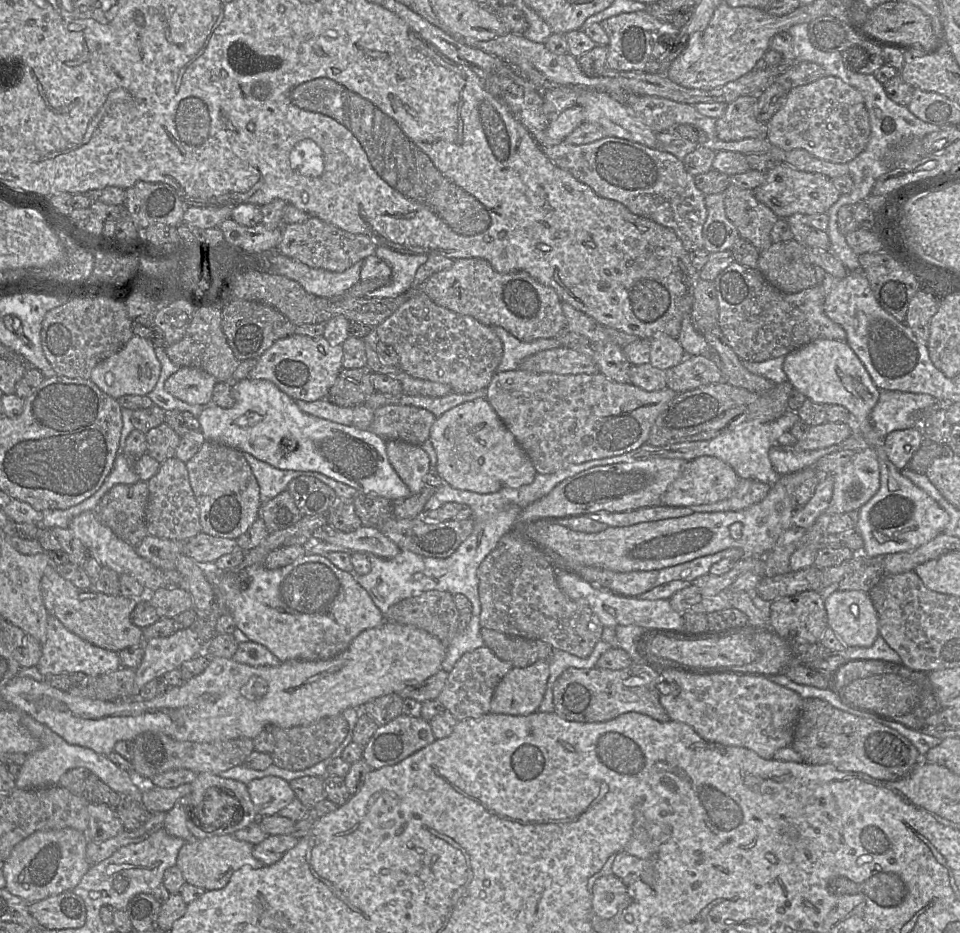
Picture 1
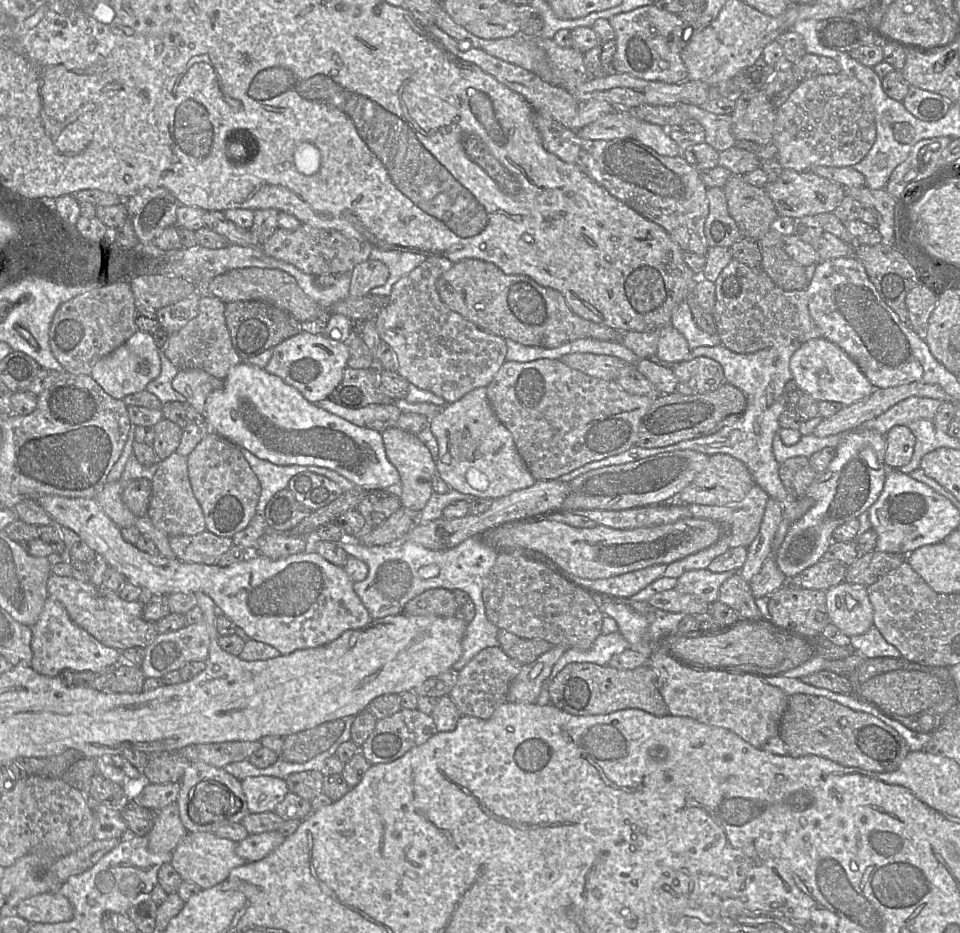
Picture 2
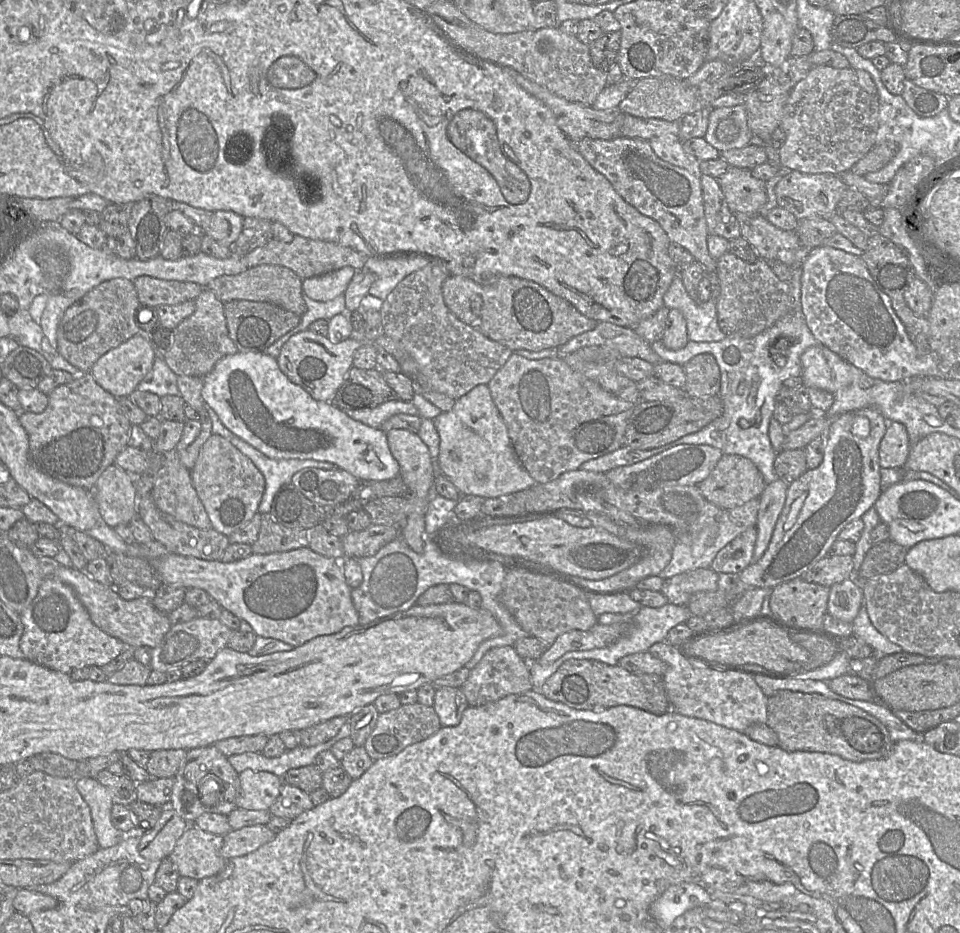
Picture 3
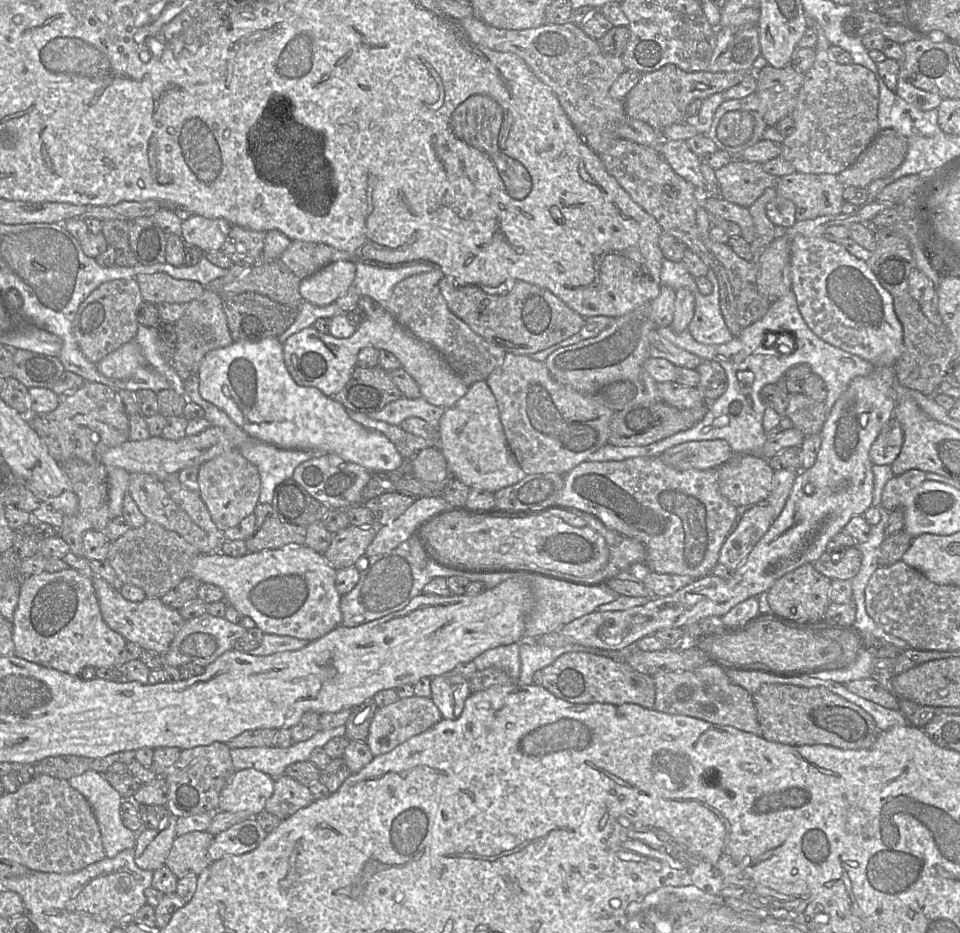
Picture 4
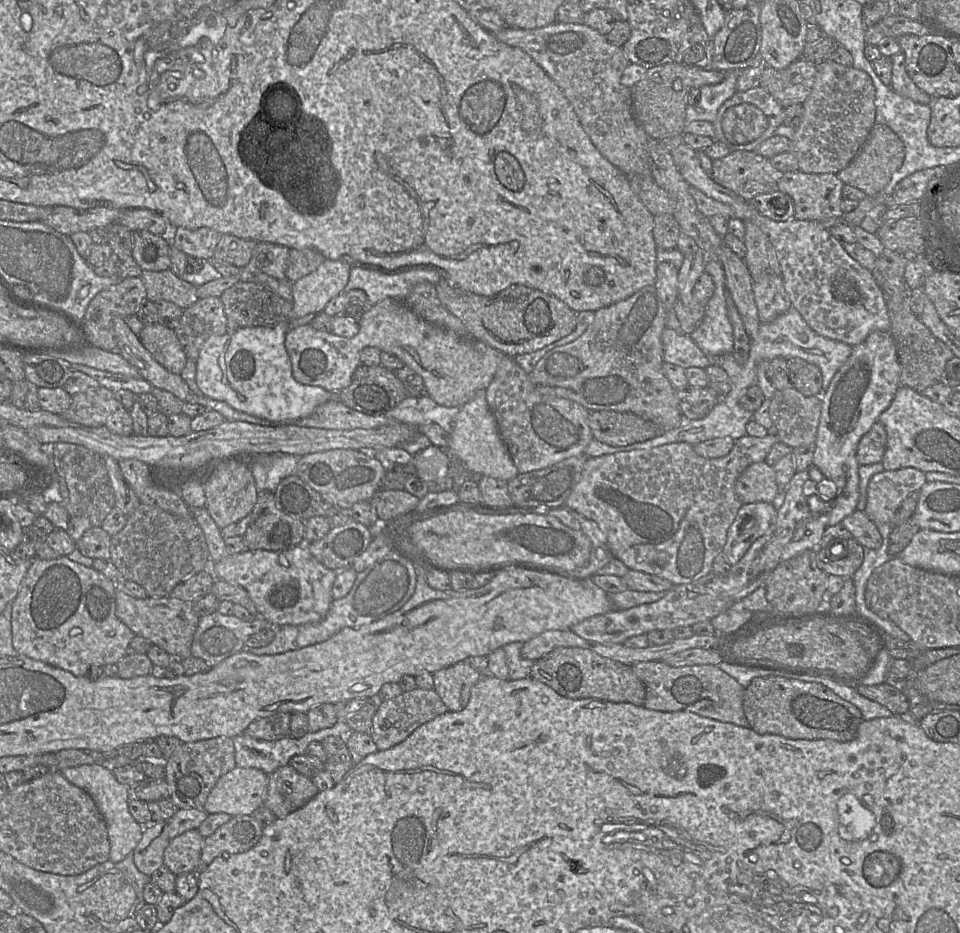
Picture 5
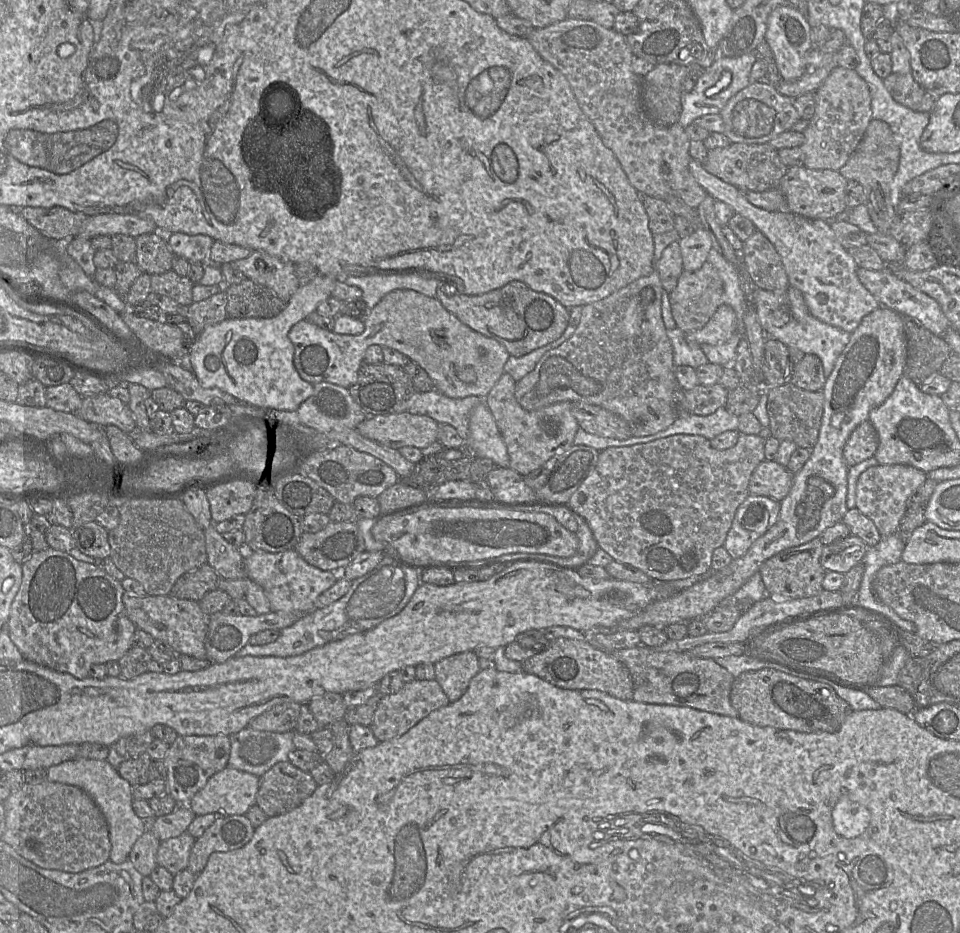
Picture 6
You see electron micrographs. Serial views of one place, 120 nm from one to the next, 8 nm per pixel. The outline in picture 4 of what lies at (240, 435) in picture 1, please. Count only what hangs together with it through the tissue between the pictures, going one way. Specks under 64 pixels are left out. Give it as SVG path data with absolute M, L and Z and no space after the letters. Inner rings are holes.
M269 337L259 342L233 342L229 346L212 350L204 356L197 375L202 398L223 410L244 432L260 441L286 450L336 454L371 473L391 472L403 463L404 458L396 445L384 434L367 429L352 420L341 403L326 396L319 389L299 386L286 368L283 344L276 337Z

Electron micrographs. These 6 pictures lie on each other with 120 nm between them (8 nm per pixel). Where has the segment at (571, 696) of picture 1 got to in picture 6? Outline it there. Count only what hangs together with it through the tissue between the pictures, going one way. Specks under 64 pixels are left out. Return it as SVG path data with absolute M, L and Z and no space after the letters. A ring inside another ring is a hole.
M557 638L546 649L521 662L521 664L524 673L536 675L558 688L568 690L598 690L623 701L633 700L634 684L629 670L613 657L610 652L594 648L585 641Z

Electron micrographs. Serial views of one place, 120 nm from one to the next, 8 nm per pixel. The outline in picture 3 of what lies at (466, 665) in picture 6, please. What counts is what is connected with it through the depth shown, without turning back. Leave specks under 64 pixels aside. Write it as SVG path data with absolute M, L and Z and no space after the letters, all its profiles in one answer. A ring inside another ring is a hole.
M441 687L435 690L433 708L443 727L457 726L468 706L460 688Z

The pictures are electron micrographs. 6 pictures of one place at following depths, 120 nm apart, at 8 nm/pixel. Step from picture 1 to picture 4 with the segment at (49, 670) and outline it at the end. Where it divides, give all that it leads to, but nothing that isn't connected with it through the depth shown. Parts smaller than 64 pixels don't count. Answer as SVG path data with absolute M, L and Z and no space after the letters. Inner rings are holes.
M71 567L22 578L12 625L15 656L72 676L89 666L113 668L127 643L104 622L91 576Z

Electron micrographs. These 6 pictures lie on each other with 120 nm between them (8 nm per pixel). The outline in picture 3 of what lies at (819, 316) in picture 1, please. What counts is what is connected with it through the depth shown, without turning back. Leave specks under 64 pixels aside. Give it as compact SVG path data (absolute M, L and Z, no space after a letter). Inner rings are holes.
M728 251L717 260L714 276L718 288L718 325L726 336L752 338L771 327L790 309L789 282L781 281L763 259L747 263Z

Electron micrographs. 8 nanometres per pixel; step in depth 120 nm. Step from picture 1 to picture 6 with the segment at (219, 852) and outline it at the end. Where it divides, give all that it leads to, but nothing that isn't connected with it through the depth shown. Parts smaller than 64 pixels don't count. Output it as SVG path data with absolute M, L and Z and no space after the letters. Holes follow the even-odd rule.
M188 832L160 842L156 855L157 865L167 869L172 875L187 869L195 838Z

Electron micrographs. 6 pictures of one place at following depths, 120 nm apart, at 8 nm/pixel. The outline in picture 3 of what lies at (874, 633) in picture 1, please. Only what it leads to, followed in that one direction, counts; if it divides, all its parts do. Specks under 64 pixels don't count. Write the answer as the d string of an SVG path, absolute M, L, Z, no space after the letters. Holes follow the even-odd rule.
M854 576L830 587L827 613L844 622L852 623L857 616L863 601L862 582L858 582Z

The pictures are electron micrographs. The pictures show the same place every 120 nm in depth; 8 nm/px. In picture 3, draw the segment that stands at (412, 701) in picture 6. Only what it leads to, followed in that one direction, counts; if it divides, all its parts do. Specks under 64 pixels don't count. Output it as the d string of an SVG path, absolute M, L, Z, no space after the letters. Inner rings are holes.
M418 702L413 704L401 704L397 709L380 713L375 728L363 747L373 761L392 757L399 754L406 747L421 742L434 735L442 727L440 719L433 706L426 706Z

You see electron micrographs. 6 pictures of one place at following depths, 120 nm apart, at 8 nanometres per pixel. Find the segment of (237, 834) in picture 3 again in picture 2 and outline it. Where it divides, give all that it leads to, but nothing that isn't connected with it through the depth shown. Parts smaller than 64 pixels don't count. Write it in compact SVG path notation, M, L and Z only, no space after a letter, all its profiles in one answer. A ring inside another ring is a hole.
M278 830L249 834L236 844L235 852L247 862L260 861L278 849L285 839Z

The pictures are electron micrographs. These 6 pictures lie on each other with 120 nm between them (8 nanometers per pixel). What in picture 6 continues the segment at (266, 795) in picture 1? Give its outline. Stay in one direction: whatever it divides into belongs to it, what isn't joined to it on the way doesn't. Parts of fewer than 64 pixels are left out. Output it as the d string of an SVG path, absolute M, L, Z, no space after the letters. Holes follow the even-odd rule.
M226 767L208 779L188 807L198 816L208 813L245 815L256 804L258 790L258 776Z

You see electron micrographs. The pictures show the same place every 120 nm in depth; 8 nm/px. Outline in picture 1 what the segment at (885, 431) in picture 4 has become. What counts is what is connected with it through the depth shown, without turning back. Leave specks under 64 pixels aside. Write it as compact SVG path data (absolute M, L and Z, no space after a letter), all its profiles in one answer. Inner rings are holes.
M921 424L919 427L892 431L884 438L888 459L898 470L903 470L923 444L923 439Z

